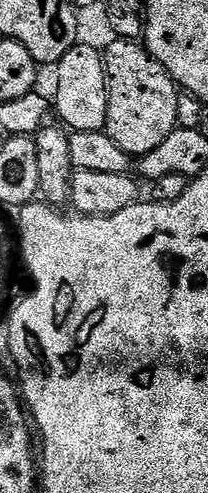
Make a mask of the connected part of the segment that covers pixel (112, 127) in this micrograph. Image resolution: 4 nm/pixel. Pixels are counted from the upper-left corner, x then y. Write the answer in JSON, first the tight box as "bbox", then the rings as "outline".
{"bbox":[104,38,179,157],"outline":[[[116,38],[104,48],[105,78],[109,80],[109,104],[105,130],[131,157],[146,155],[163,141],[177,126],[179,88],[173,78],[155,61],[155,57],[140,42]]]}

